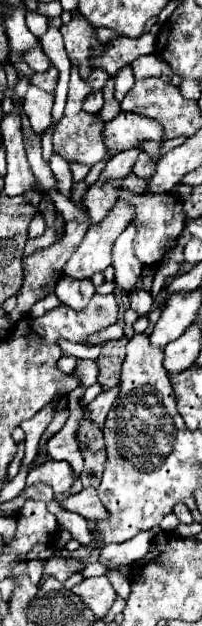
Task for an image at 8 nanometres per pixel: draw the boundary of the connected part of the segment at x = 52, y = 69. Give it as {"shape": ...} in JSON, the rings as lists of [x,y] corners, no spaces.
{"shape":[[[51,63],[47,71],[33,75],[33,85],[41,87],[45,91],[53,91],[55,85],[57,85],[57,77],[59,77],[59,69],[55,67],[55,63]]]}

